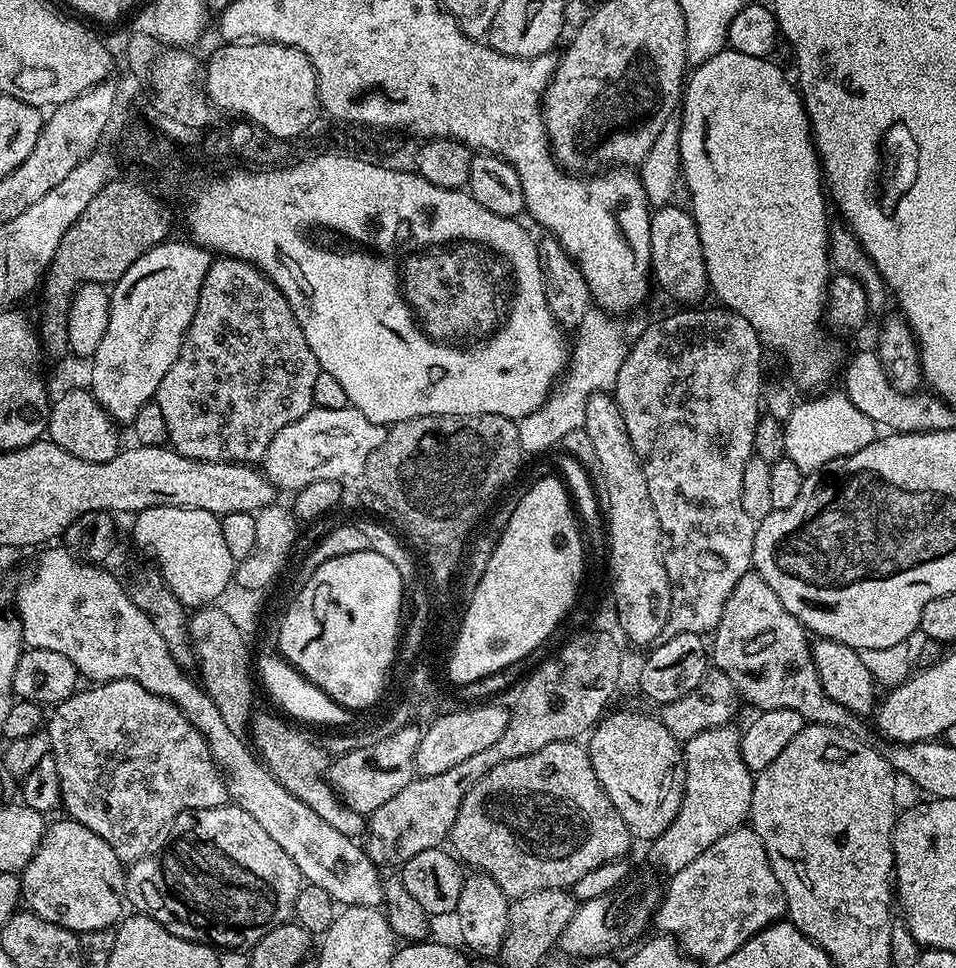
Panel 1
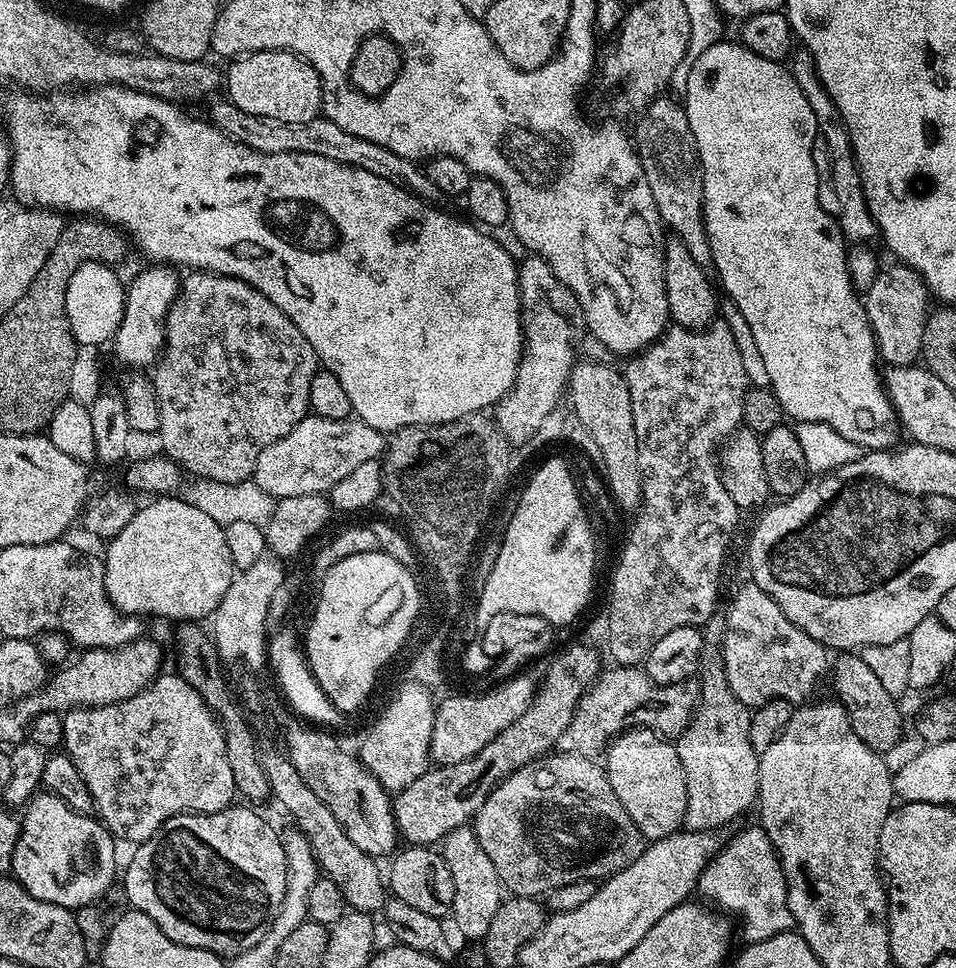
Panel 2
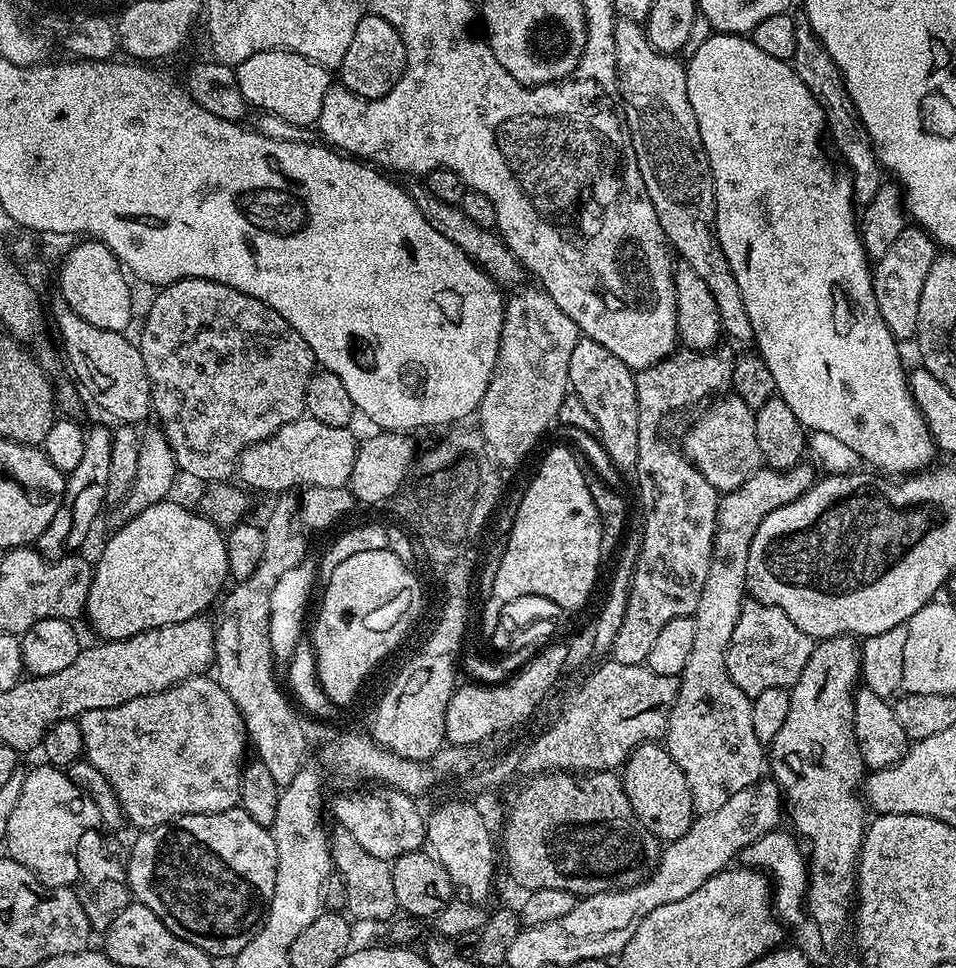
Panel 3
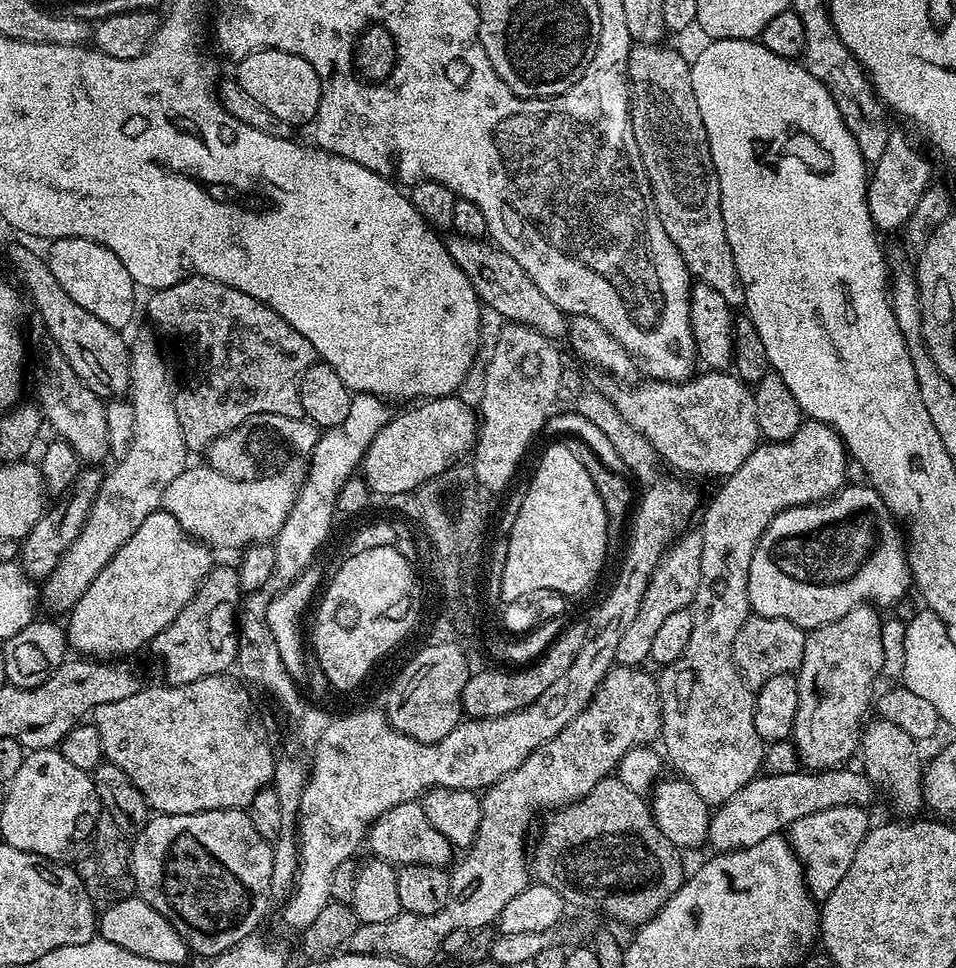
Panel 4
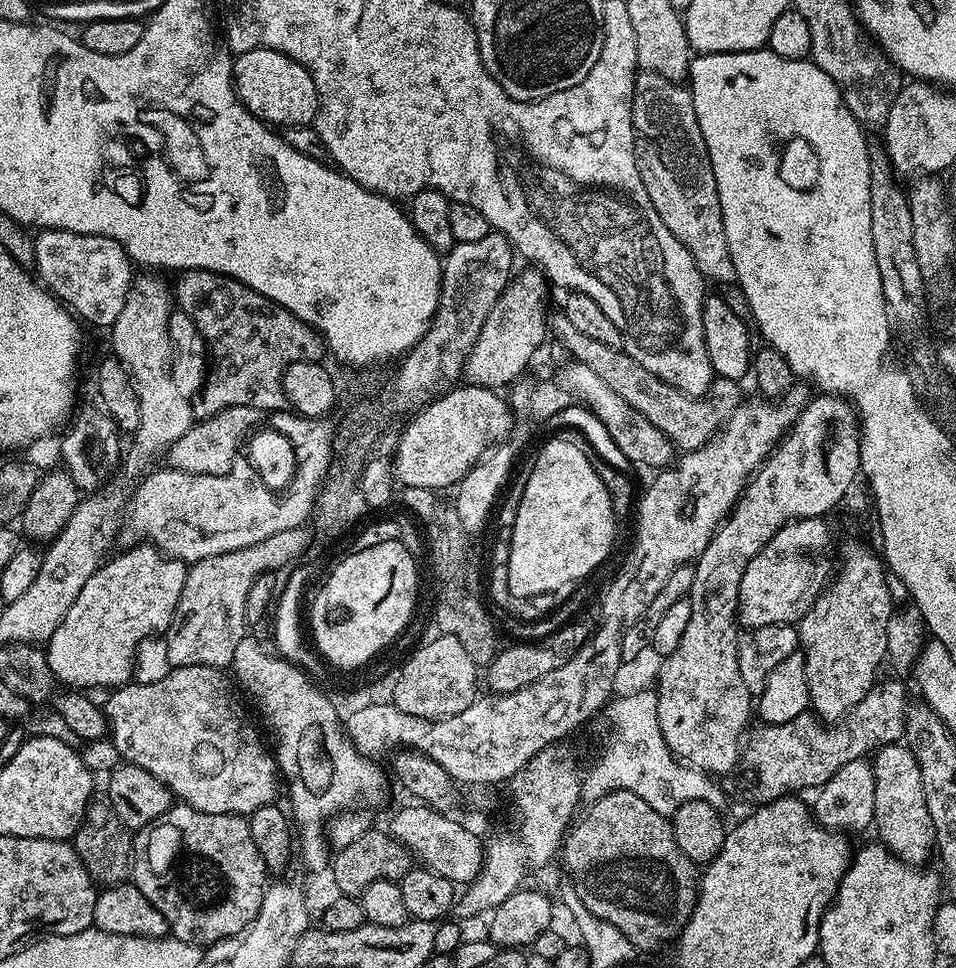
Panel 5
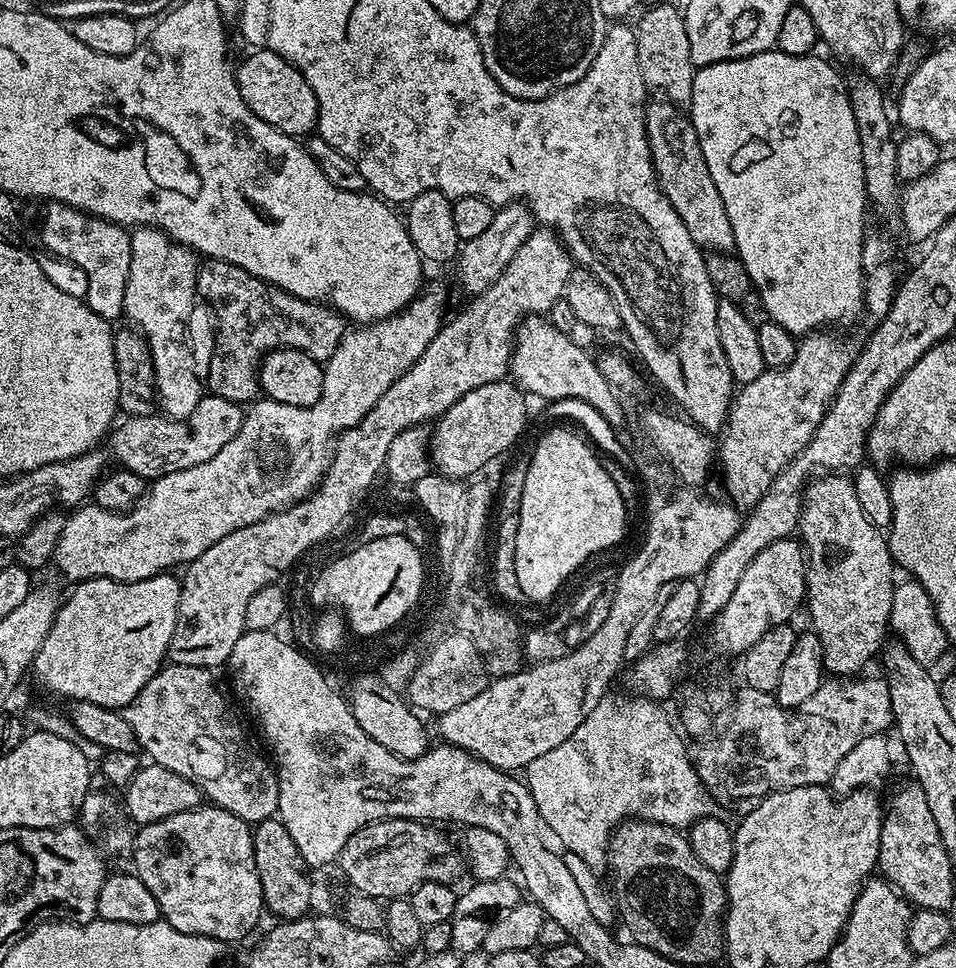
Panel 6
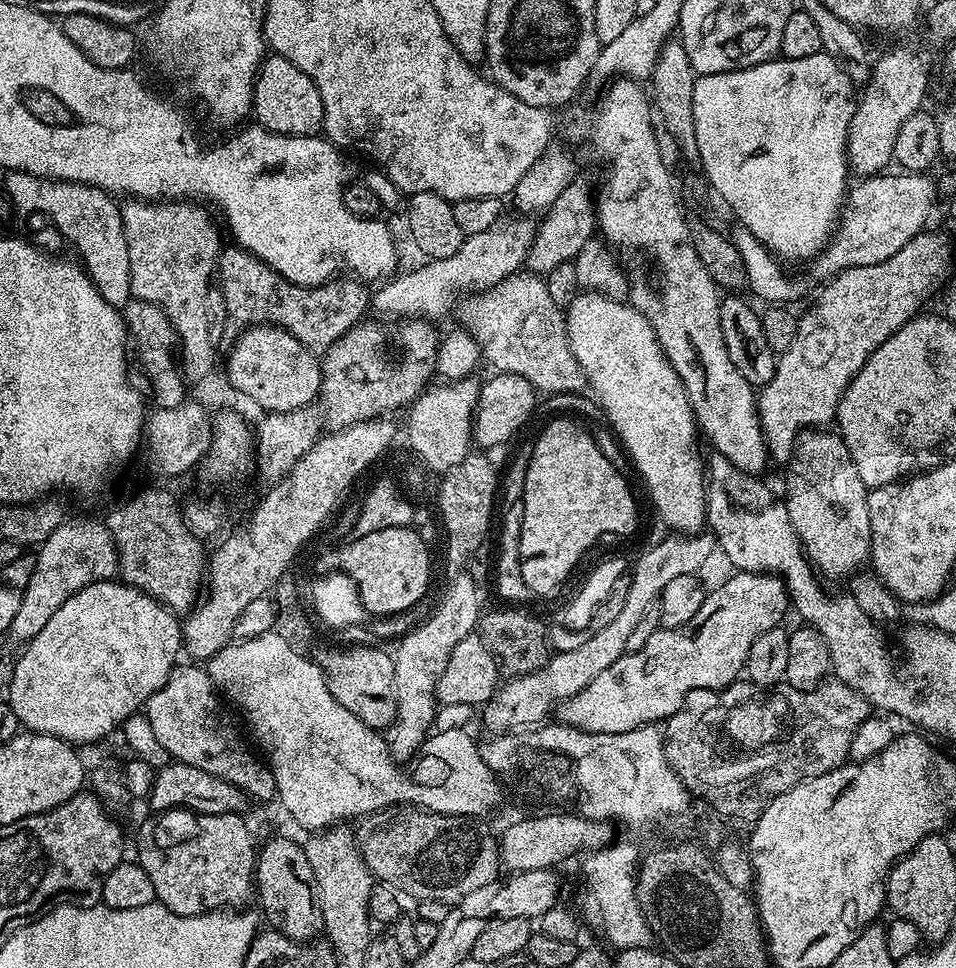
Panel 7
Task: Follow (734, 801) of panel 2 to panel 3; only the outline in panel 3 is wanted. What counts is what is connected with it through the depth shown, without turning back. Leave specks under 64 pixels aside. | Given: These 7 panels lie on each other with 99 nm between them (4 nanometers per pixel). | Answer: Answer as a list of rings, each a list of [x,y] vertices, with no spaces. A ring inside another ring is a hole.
[[[808,462],[796,464],[785,472],[761,466],[742,486],[720,496],[710,574],[706,586],[702,586],[702,598],[695,614],[694,646],[678,677],[680,693],[668,715],[666,737],[670,758],[686,774],[686,786],[690,786],[692,807],[697,813],[718,810],[738,790],[758,784],[765,775],[766,748],[758,734],[754,734],[753,697],[734,686],[726,670],[726,650],[738,614],[742,614],[748,587],[750,542],[754,542],[762,518],[806,494],[817,479],[817,469]]]

